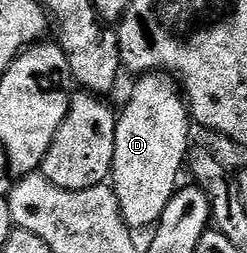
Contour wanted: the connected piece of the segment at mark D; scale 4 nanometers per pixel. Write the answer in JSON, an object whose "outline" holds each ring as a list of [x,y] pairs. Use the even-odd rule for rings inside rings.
{"outline":[[[151,71],[138,79],[129,91],[125,108],[117,115],[111,186],[125,224],[131,229],[149,229],[161,219],[167,201],[178,190],[177,178],[183,175],[191,150],[191,116],[182,88],[173,76]]]}

